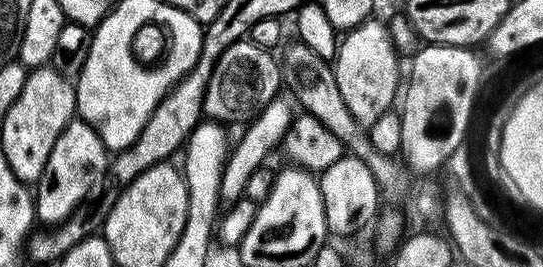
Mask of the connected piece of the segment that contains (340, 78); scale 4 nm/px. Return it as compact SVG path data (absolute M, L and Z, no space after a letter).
M368 20L362 22L359 26L346 31L338 43L338 53L333 59L335 75L337 76L337 88L341 88L341 96L345 104L349 107L349 112L363 126L370 128L385 112L389 112L396 105L397 99L401 94L401 78L399 82L399 55L394 40L391 38L391 31L388 23L375 22Z

